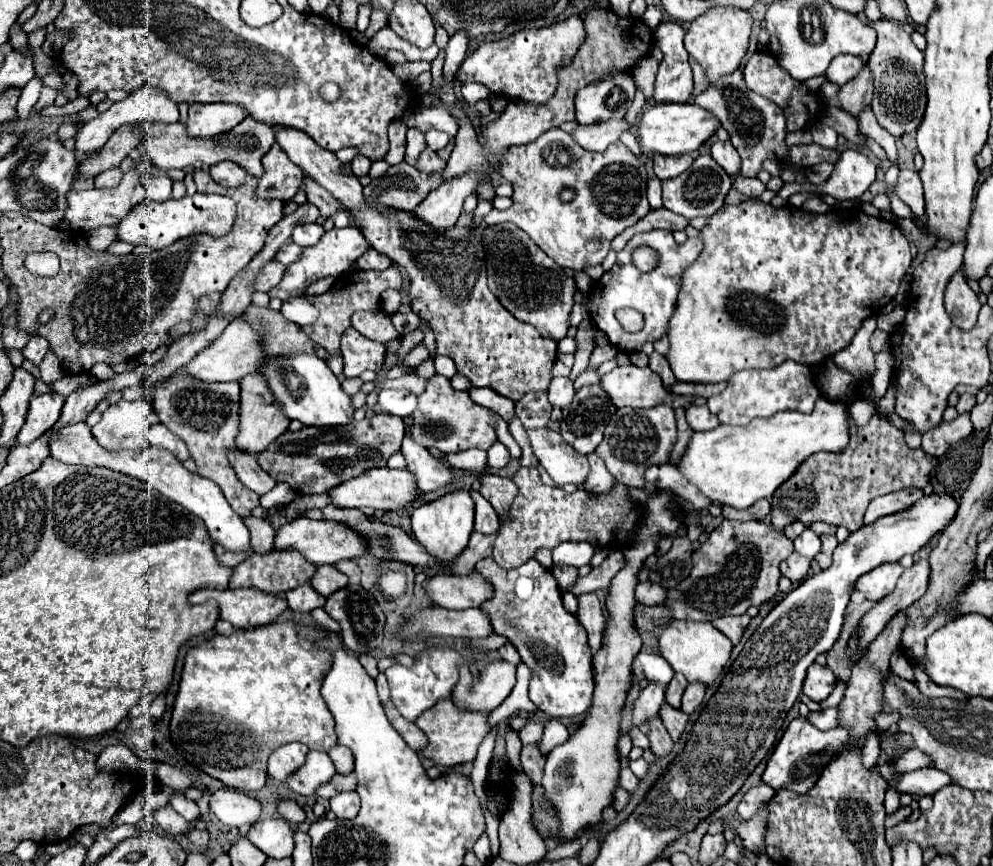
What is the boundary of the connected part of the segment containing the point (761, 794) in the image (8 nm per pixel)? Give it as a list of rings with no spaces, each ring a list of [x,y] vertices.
[[[756,785],[756,787],[752,787],[752,789],[744,795],[744,799],[740,801],[740,805],[738,805],[738,815],[740,815],[742,819],[750,819],[764,801],[770,801],[770,799],[772,799],[772,795],[774,795],[774,789],[768,787],[768,785]]]

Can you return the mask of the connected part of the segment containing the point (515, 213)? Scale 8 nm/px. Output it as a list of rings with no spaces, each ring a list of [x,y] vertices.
[[[550,129],[542,133],[536,141],[522,147],[512,147],[510,151],[506,151],[500,159],[500,173],[514,187],[514,195],[512,195],[514,203],[506,211],[490,211],[482,221],[486,225],[498,225],[506,221],[516,223],[560,267],[564,269],[568,267],[576,271],[576,285],[584,293],[590,289],[592,279],[586,273],[582,273],[582,269],[586,265],[600,265],[608,255],[610,241],[616,235],[620,235],[624,229],[636,225],[650,211],[650,205],[646,199],[648,169],[622,143],[612,143],[606,151],[592,153],[578,147],[578,143],[574,143],[574,139],[570,139],[568,133],[560,129]]]

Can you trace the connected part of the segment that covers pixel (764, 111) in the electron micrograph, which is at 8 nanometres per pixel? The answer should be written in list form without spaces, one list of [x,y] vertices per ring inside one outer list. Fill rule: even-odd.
[[[734,71],[732,75],[726,75],[726,79],[722,79],[722,83],[718,83],[718,87],[710,87],[710,91],[704,91],[696,97],[696,103],[714,113],[714,117],[718,117],[720,125],[728,131],[732,145],[736,147],[736,151],[742,157],[742,167],[740,167],[740,175],[742,177],[756,177],[758,171],[762,169],[764,159],[774,159],[774,161],[788,161],[788,163],[796,163],[800,167],[812,167],[818,163],[836,163],[840,153],[836,149],[826,149],[820,147],[816,143],[810,145],[794,145],[788,147],[784,137],[786,137],[786,117],[784,111],[774,105],[772,101],[768,101],[766,97],[754,95],[752,91],[746,89],[744,79],[742,79],[742,71]]]

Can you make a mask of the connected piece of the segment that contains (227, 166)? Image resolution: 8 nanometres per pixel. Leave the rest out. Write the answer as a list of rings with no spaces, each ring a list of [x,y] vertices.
[[[232,161],[210,167],[210,175],[216,179],[216,183],[220,183],[224,187],[240,187],[240,185],[244,185],[244,181],[248,177],[248,173]]]

